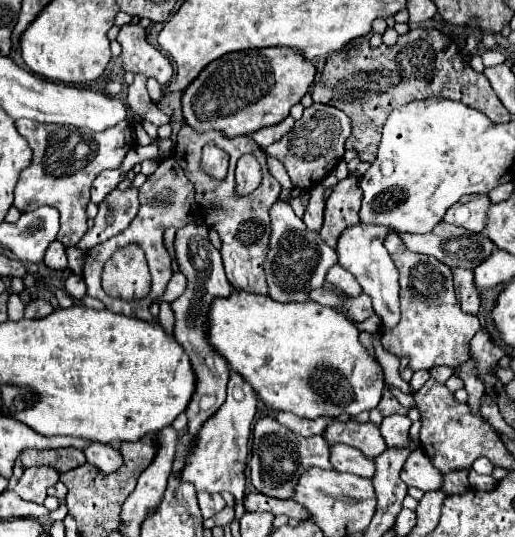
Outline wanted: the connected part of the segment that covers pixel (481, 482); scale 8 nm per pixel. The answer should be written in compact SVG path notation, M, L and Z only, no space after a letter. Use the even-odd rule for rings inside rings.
M470 471L468 481L470 481L470 487L476 487L476 489L492 489L498 483L492 475L478 475L476 471Z

